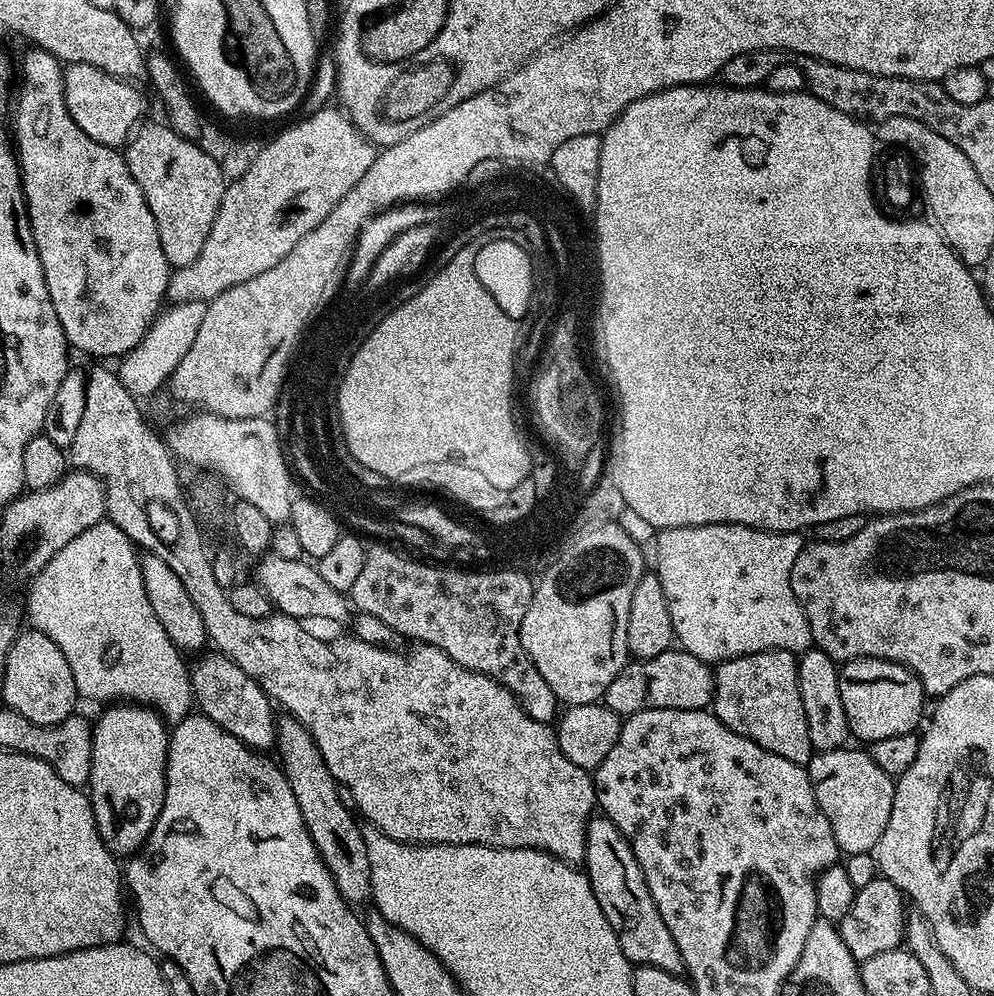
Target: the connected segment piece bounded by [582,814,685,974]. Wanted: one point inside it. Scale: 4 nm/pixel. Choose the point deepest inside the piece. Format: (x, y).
(613, 872)

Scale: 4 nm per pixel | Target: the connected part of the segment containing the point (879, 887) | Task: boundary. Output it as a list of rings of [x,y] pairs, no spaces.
[[[881,876],[869,885],[857,889],[851,910],[839,921],[838,927],[847,949],[858,962],[903,945],[908,917],[908,910],[905,910],[904,904],[906,905],[906,898],[903,892],[889,879]]]

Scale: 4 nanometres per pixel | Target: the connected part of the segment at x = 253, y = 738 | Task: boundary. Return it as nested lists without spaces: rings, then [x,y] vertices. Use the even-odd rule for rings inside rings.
[[[219,654],[212,656],[201,655],[195,665],[190,668],[192,677],[192,694],[199,711],[208,720],[213,720],[222,730],[234,734],[245,746],[253,750],[268,750],[276,743],[276,722],[277,717],[272,716],[273,701],[232,660],[227,660]],[[204,656],[204,657],[203,657]]]

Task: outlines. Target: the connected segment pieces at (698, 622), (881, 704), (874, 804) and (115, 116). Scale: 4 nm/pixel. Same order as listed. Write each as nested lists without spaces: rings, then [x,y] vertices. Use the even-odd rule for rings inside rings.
[[[741,524],[663,529],[654,541],[654,574],[662,582],[662,590],[670,606],[675,643],[709,666],[746,654],[770,650],[803,654],[813,647],[808,619],[798,598],[794,598],[794,586],[790,586],[790,570],[794,570],[794,561],[806,543],[805,537],[802,537],[800,532],[767,532]]]
[[[878,658],[849,660],[840,668],[840,693],[848,719],[848,731],[855,739],[857,736],[860,740],[871,742],[882,738],[894,738],[898,734],[916,732],[921,727],[920,715],[924,712],[926,693],[920,679],[906,666]]]
[[[853,746],[835,748],[825,752],[816,752],[812,761],[806,765],[808,777],[814,786],[814,798],[818,798],[818,806],[822,814],[826,814],[826,822],[830,822],[830,830],[834,830],[834,842],[841,853],[853,856],[863,852],[872,852],[876,843],[882,838],[886,830],[886,822],[890,822],[890,810],[894,806],[896,780],[874,762],[871,751],[859,752]]]
[[[69,64],[64,68],[64,97],[70,118],[74,118],[94,142],[102,142],[111,148],[119,149],[141,123],[144,96],[136,87],[135,83],[119,80],[89,64]]]

